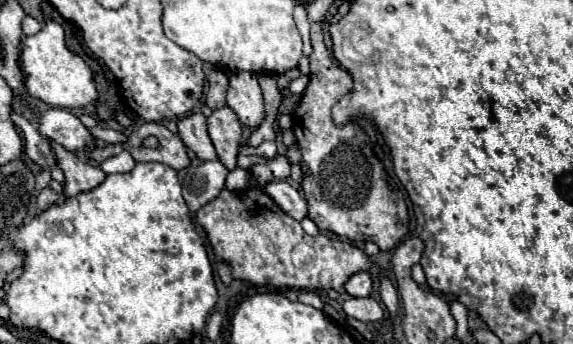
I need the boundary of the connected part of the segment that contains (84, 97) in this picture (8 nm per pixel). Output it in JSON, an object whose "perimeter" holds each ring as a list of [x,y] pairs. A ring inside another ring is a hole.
{"perimeter":[[[47,21],[47,25],[39,33],[25,37],[21,41],[21,63],[23,73],[27,75],[25,81],[27,93],[35,99],[45,101],[47,105],[63,109],[79,109],[99,97],[91,67],[79,55],[71,53],[65,47],[63,27],[55,21]]]}

